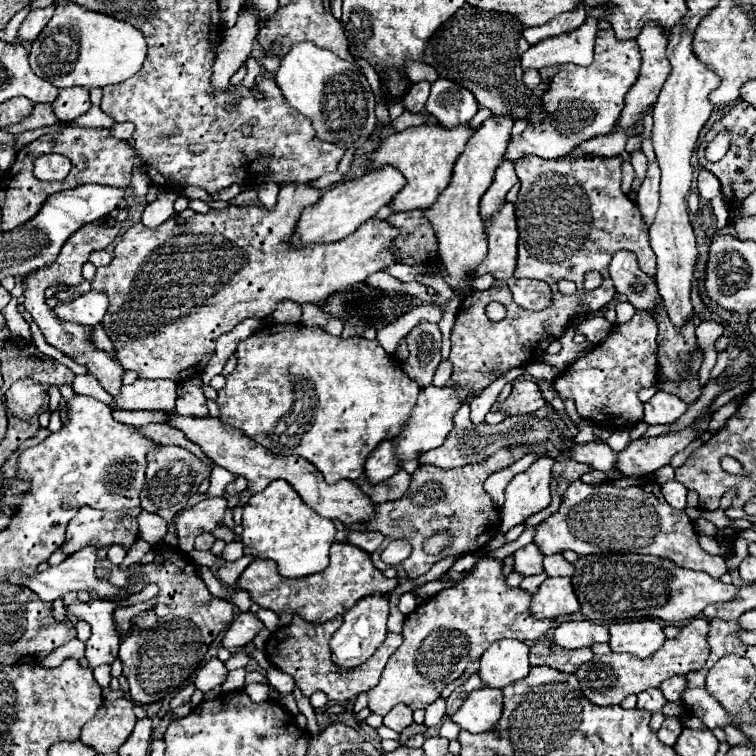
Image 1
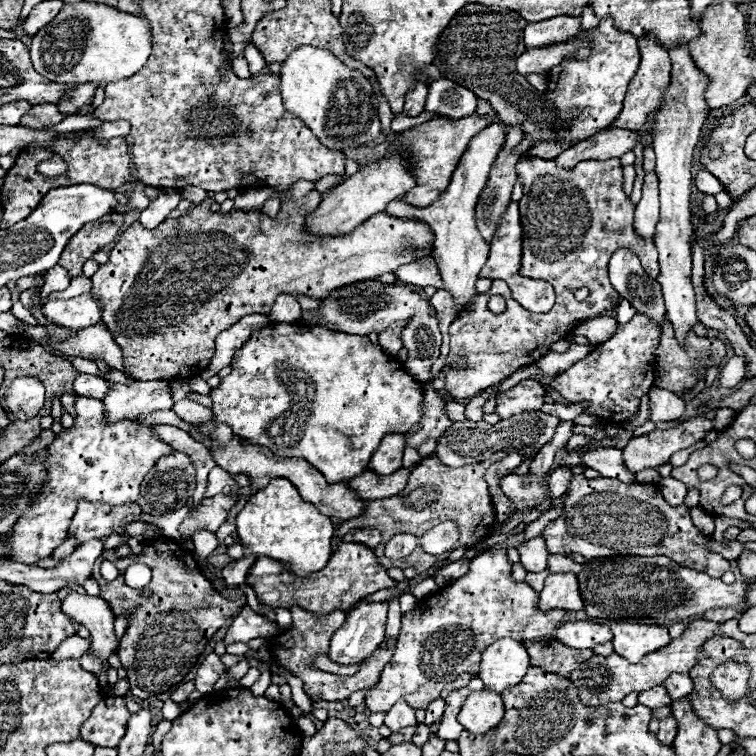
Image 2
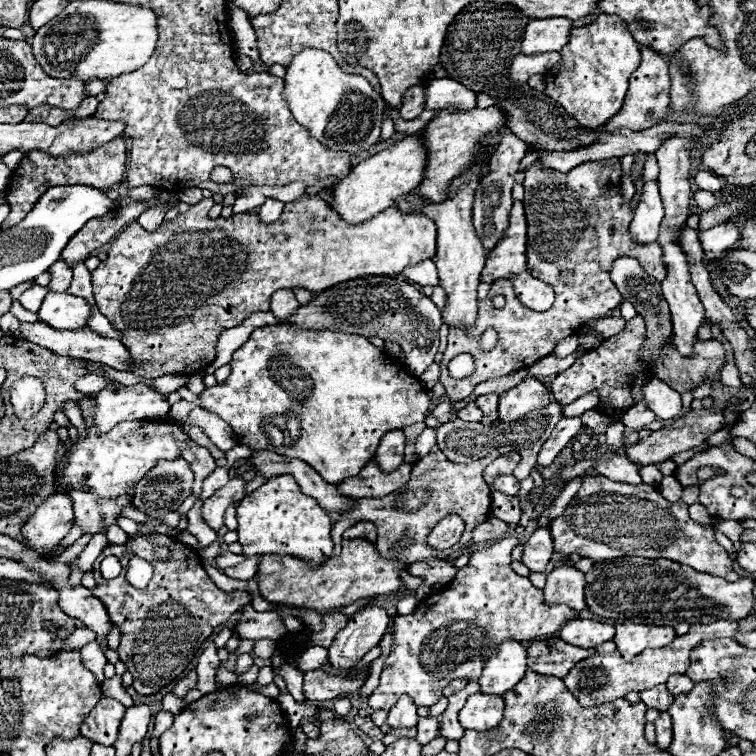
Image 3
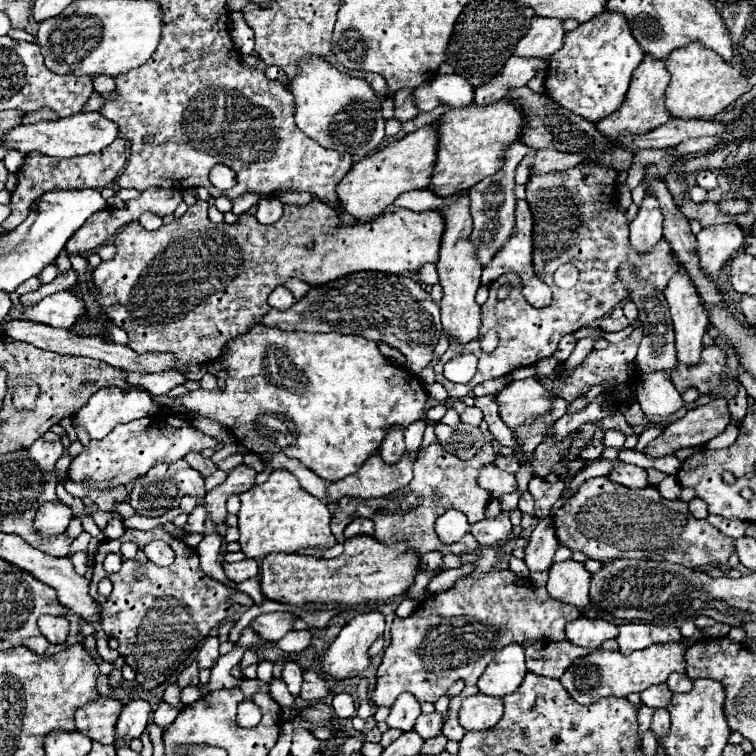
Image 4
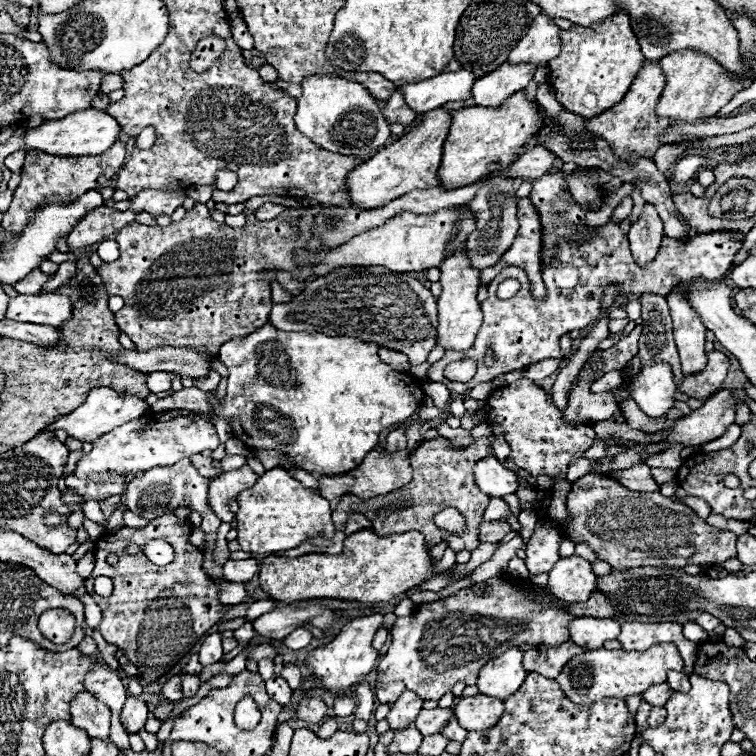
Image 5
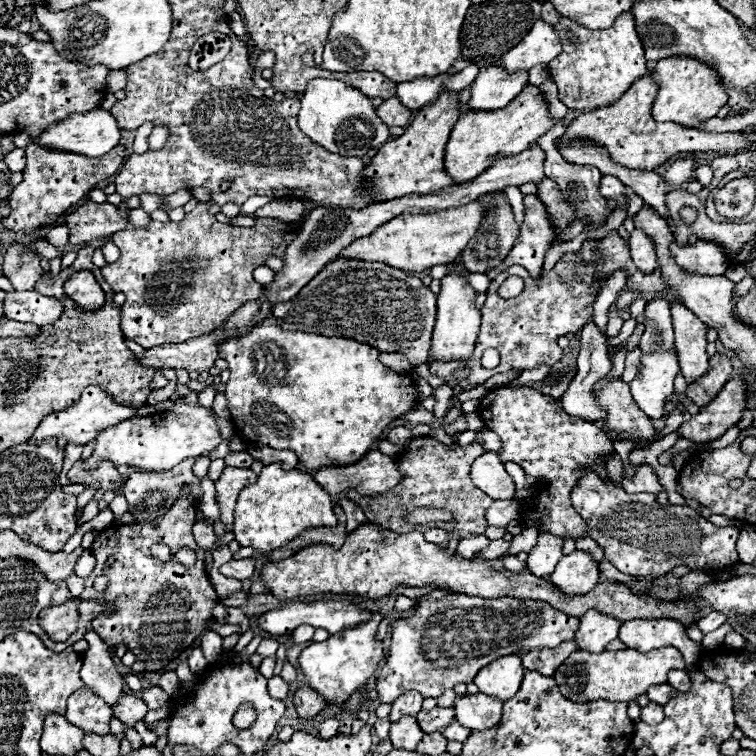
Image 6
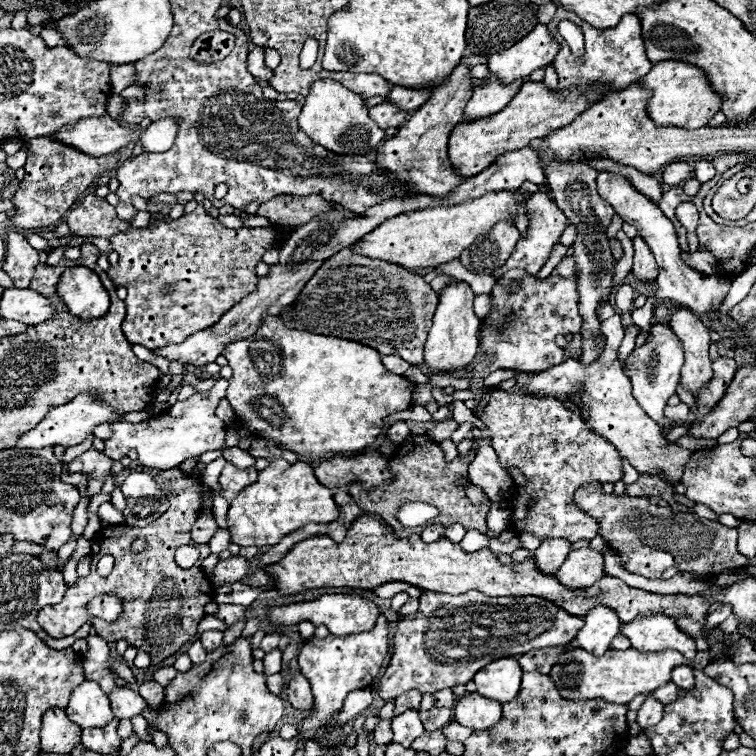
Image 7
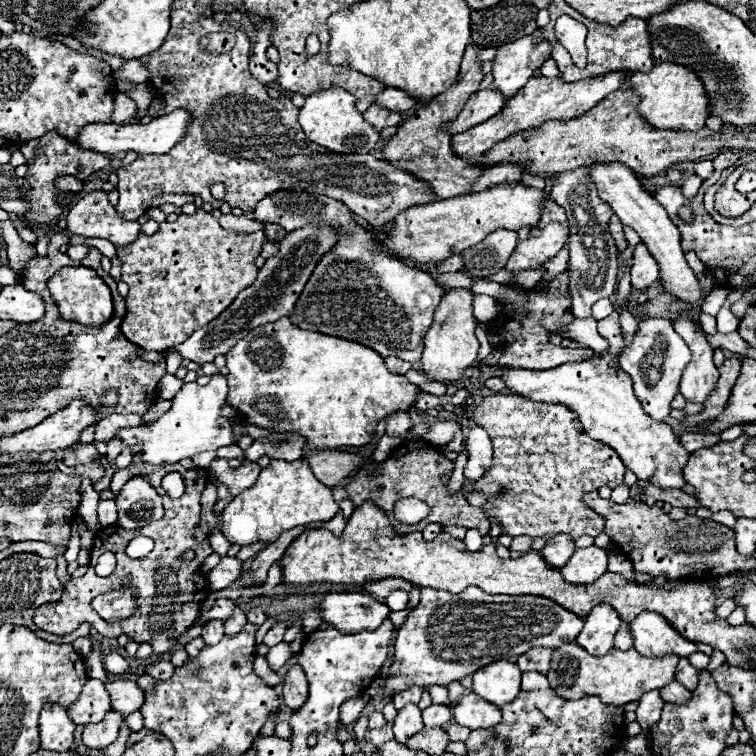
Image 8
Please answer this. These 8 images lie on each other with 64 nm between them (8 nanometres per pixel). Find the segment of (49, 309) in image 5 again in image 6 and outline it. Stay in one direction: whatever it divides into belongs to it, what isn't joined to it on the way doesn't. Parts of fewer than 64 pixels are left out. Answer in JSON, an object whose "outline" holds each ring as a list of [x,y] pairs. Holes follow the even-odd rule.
{"outline":[[[14,290],[4,298],[4,316],[16,322],[46,326],[62,316],[62,304],[52,296],[38,294],[36,290]]]}

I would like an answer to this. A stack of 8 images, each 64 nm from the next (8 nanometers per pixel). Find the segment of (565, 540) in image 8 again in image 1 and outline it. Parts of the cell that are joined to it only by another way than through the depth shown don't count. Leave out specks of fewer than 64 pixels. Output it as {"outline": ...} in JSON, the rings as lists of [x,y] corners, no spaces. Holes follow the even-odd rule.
{"outline":[[[530,542],[524,548],[516,550],[516,564],[514,564],[514,568],[520,574],[524,574],[524,576],[542,574],[542,560],[544,560],[544,554],[540,552],[538,544]]]}

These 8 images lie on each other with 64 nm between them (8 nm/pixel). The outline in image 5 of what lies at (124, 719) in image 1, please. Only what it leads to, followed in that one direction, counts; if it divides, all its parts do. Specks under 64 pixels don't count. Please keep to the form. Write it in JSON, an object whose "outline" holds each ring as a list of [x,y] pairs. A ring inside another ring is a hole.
{"outline":[[[80,692],[70,702],[72,724],[92,738],[110,740],[110,708],[94,698],[90,692]]]}

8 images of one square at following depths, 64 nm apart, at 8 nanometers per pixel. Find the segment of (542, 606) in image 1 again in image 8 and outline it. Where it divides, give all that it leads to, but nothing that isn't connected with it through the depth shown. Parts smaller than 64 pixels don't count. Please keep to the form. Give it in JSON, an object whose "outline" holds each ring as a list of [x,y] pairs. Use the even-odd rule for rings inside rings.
{"outline":[[[598,546],[576,548],[566,566],[562,566],[562,576],[570,584],[590,584],[606,572],[608,550]]]}

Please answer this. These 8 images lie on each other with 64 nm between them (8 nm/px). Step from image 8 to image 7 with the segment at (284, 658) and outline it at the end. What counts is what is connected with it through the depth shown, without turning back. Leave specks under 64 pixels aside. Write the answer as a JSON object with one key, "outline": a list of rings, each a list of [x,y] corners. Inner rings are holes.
{"outline":[[[274,648],[264,656],[264,670],[266,674],[276,674],[282,670],[282,652],[280,648]]]}

